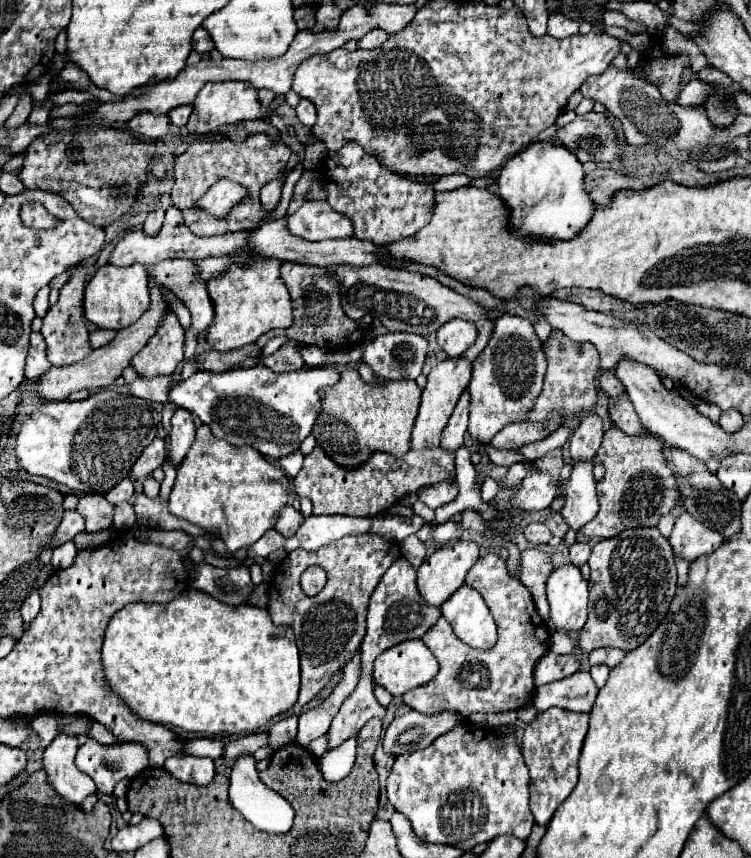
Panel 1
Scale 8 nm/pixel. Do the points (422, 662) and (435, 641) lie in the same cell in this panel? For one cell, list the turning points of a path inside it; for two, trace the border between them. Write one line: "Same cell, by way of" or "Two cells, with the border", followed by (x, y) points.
Two cells, with the border (403, 698), (404, 693), (414, 689), (414, 687), (425, 685), (439, 671), (438, 660), (433, 656), (430, 649), (426, 647), (422, 638)

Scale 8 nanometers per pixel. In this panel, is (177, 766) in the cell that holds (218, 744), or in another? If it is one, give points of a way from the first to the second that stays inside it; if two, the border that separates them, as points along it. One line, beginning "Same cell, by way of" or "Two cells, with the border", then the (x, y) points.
Two cells, with the border (187, 754), (198, 757), (207, 757), (217, 762)

